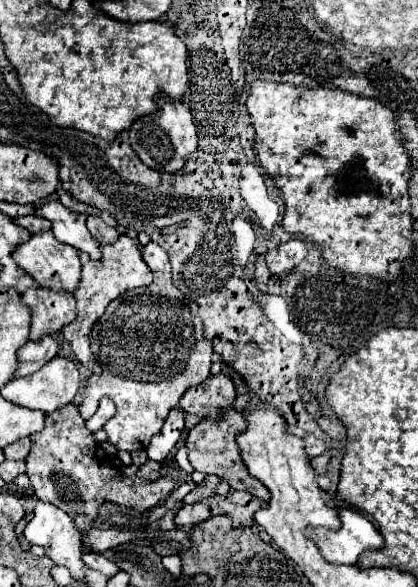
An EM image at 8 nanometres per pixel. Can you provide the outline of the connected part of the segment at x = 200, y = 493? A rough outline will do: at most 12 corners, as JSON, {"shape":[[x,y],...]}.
{"shape":[[207,474],[201,484],[185,496],[185,504],[199,502],[213,494],[229,492],[223,478]]}

